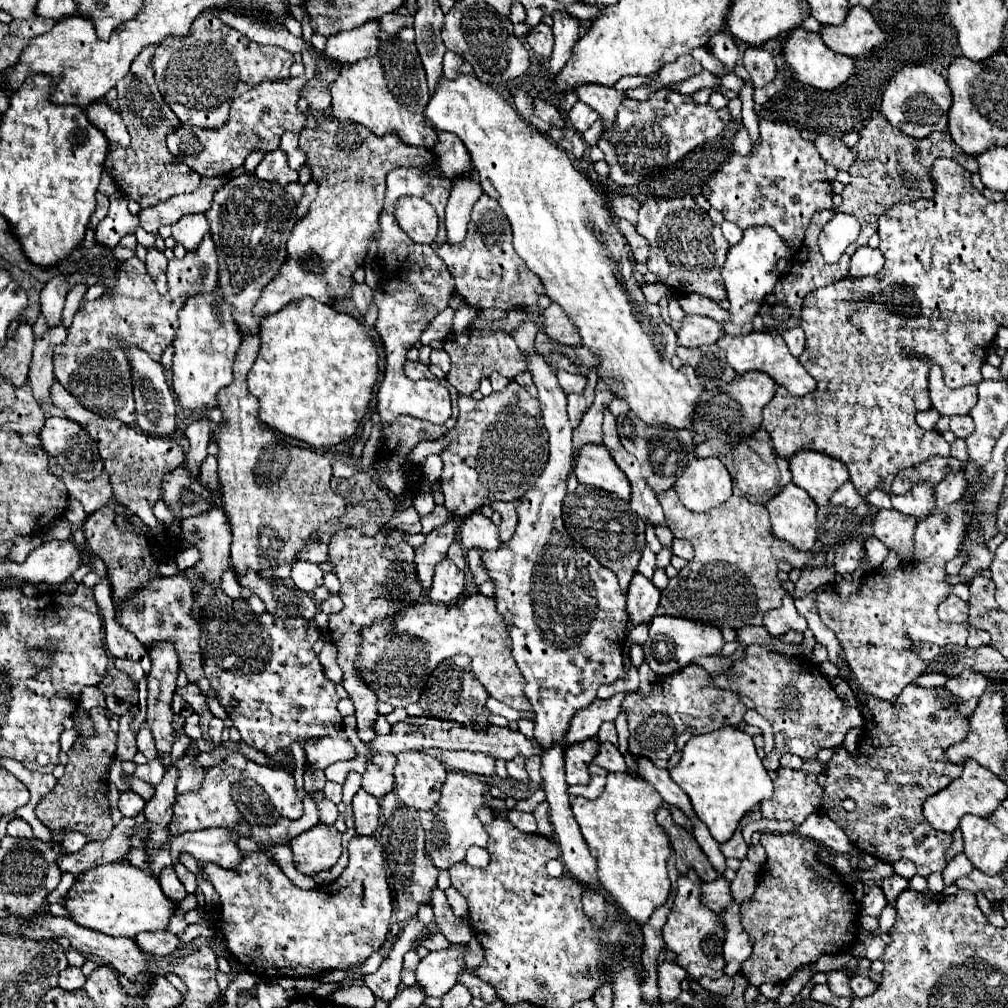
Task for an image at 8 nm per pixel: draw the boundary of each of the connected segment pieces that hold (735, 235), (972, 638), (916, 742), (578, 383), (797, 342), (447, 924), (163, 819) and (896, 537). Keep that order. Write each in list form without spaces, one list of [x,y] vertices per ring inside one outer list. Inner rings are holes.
[[[723,222],[723,224],[721,224],[721,230],[723,230],[723,234],[725,234],[725,238],[727,238],[727,242],[729,242],[731,246],[741,240],[743,230],[741,230],[739,226],[735,226],[735,224],[731,224],[731,222]]]
[[[971,628],[971,634],[967,638],[967,646],[969,648],[979,648],[979,646],[987,646],[989,644],[989,634],[977,628]]]
[[[839,672],[839,676],[853,680],[857,686],[857,702],[867,720],[867,728],[859,742],[857,760],[841,746],[827,762],[827,772],[819,776],[819,784],[825,790],[825,812],[843,828],[855,848],[877,860],[893,864],[901,858],[909,858],[917,866],[917,874],[925,878],[933,872],[941,872],[947,866],[947,850],[953,844],[953,834],[931,828],[923,816],[923,802],[961,774],[963,764],[951,764],[943,752],[965,738],[969,732],[967,720],[951,716],[951,708],[943,710],[939,706],[941,698],[935,696],[935,688],[905,686],[891,704],[867,696],[853,674],[845,676]],[[933,714],[937,714],[939,720],[931,720]],[[843,798],[853,798],[857,808],[845,812],[835,804],[835,800]]]
[[[559,370],[559,372],[557,372],[557,378],[559,378],[559,384],[563,386],[563,390],[565,390],[567,394],[571,394],[571,392],[575,392],[575,394],[585,394],[587,376],[581,376],[581,374],[571,374],[571,372]]]
[[[763,326],[763,332],[777,332],[777,334],[781,334],[793,356],[799,356],[803,352],[803,348],[805,348],[805,332],[803,332],[801,326],[795,326],[795,328],[789,328],[789,330],[777,330],[777,328]]]
[[[435,886],[431,892],[431,900],[433,900],[433,908],[435,908],[435,918],[439,920],[441,934],[453,944],[467,944],[473,938],[473,932],[469,926],[463,926],[459,918],[451,916],[443,890]]]
[[[173,764],[167,766],[161,784],[155,786],[153,798],[143,808],[147,822],[155,824],[149,840],[159,840],[159,844],[163,844],[163,840],[167,840],[167,836],[169,836],[167,826],[173,818],[173,804],[175,804],[175,798],[177,798],[177,792],[175,792],[177,780],[179,780],[179,770]]]
[[[879,510],[873,522],[873,534],[889,550],[895,550],[901,562],[909,562],[913,556],[913,534],[917,528],[917,518],[901,514],[897,510]]]

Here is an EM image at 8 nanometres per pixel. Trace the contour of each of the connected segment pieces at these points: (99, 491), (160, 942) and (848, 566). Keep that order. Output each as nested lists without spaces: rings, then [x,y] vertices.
[[[51,458],[51,472],[55,472],[57,476],[63,476],[63,482],[67,486],[67,492],[71,498],[79,500],[85,508],[87,514],[99,510],[103,504],[115,504],[113,494],[109,490],[109,476],[103,470],[95,480],[91,482],[83,482],[71,474],[65,474],[61,468],[55,466],[55,460]]]
[[[143,932],[135,936],[139,948],[151,952],[153,956],[167,956],[177,948],[183,948],[183,942],[171,932]]]
[[[853,538],[847,544],[841,544],[835,552],[835,574],[845,576],[853,574],[859,568],[859,560],[865,556],[863,542]]]

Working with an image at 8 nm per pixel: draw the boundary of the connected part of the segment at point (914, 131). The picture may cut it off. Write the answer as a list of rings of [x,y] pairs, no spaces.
[[[907,66],[899,70],[883,92],[881,112],[901,132],[913,138],[927,138],[931,132],[947,128],[947,110],[951,106],[951,90],[947,80],[927,66]]]

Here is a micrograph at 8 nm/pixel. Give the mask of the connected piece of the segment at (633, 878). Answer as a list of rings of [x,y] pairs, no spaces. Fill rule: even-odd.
[[[607,774],[607,784],[597,800],[577,796],[571,804],[581,834],[599,862],[599,882],[611,894],[619,910],[643,928],[649,916],[667,902],[671,880],[667,860],[673,854],[671,840],[655,820],[655,810],[663,804],[645,780],[633,774]]]

